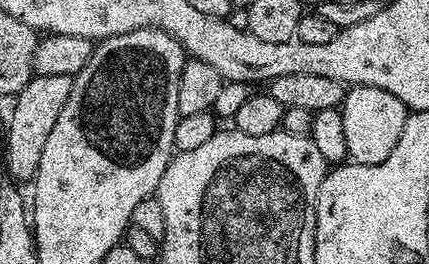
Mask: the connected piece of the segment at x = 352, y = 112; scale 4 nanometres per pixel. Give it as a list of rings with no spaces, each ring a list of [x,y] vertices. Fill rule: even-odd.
[[[373,86],[348,87],[343,97],[341,111],[347,154],[356,164],[385,162],[385,158],[393,154],[393,146],[397,146],[397,138],[401,138],[401,130],[405,130],[405,122],[409,115],[409,109],[401,102],[401,98],[393,98],[389,90]]]

